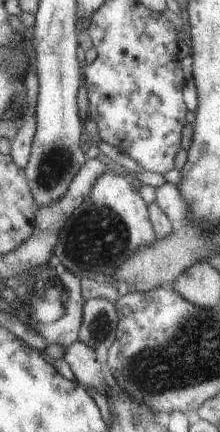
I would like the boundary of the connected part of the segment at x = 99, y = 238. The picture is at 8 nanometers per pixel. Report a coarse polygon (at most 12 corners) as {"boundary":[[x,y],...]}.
{"boundary":[[109,166],[59,232],[53,255],[113,277],[156,239],[147,205]]}

